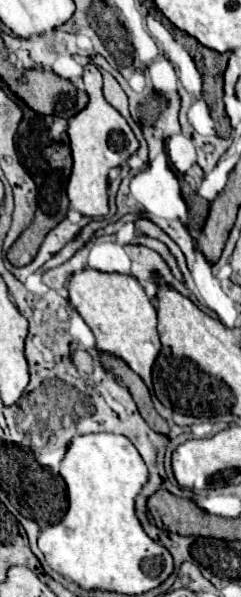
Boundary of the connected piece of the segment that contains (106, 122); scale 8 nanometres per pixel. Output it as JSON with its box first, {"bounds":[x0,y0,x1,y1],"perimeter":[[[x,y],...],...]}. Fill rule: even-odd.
{"bounds":[66,63,138,217],"perimeter":[[[94,63],[84,67],[84,85],[88,93],[88,105],[72,117],[68,123],[68,137],[72,149],[72,173],[68,177],[66,193],[70,199],[70,207],[88,217],[104,217],[108,213],[108,183],[106,173],[112,167],[122,165],[136,149],[138,141],[128,127],[126,119],[104,99],[102,95],[102,75]]]}

